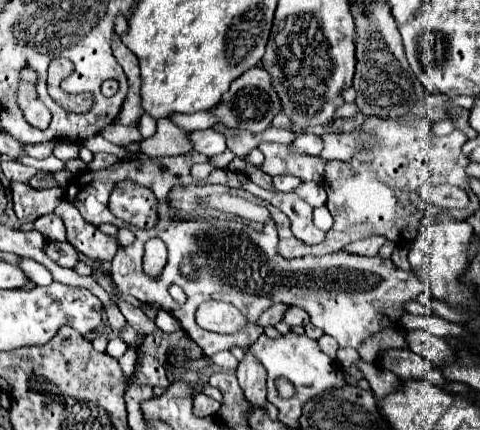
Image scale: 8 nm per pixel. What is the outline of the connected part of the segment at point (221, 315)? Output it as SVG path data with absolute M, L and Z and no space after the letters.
M206 301L195 313L197 324L208 331L216 333L234 333L242 329L242 315L230 303Z

